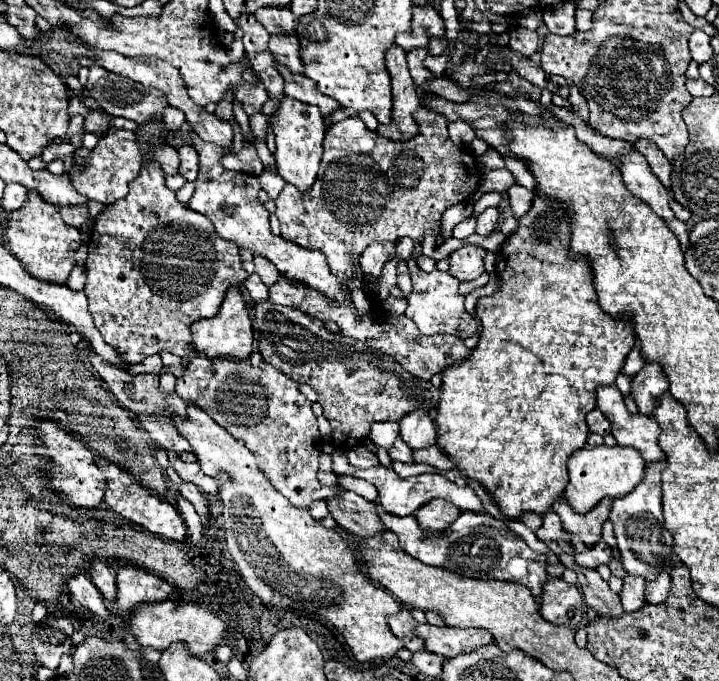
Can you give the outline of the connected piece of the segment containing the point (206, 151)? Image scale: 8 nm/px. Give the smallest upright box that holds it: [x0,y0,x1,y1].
[187,135,351,303]

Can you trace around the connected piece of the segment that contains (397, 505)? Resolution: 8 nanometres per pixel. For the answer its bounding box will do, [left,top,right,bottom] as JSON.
[333,451,483,517]

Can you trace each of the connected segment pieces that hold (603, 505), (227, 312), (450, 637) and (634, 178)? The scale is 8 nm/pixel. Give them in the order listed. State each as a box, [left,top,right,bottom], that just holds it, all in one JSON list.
[[553,497,611,545],[191,289,254,359],[415,625,495,657],[621,151,689,251]]

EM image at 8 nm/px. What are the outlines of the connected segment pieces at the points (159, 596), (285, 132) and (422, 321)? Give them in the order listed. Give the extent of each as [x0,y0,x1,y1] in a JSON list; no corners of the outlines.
[[117,567,173,623],[271,97,327,191],[405,259,481,339]]

